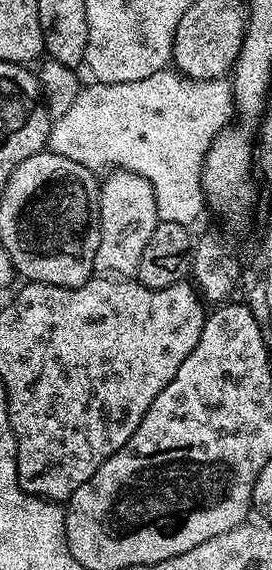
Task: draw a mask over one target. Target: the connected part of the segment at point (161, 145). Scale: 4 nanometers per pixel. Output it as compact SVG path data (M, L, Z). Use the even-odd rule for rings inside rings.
M166 67L138 81L86 83L75 98L71 110L67 110L63 118L52 121L47 148L63 158L71 158L71 162L79 162L79 166L90 168L95 174L120 170L147 178L155 190L158 221L193 226L200 218L201 211L207 208L205 183L201 181L205 173L205 155L209 153L214 138L230 127L234 116L233 85L228 79L191 80Z

